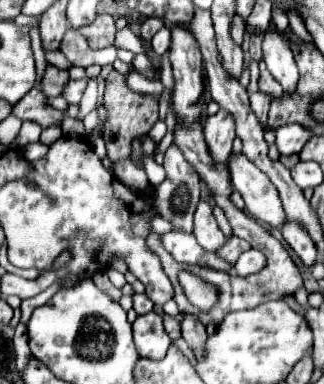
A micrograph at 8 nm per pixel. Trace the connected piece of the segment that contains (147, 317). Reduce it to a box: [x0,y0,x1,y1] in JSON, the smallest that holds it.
[132,312,172,360]

